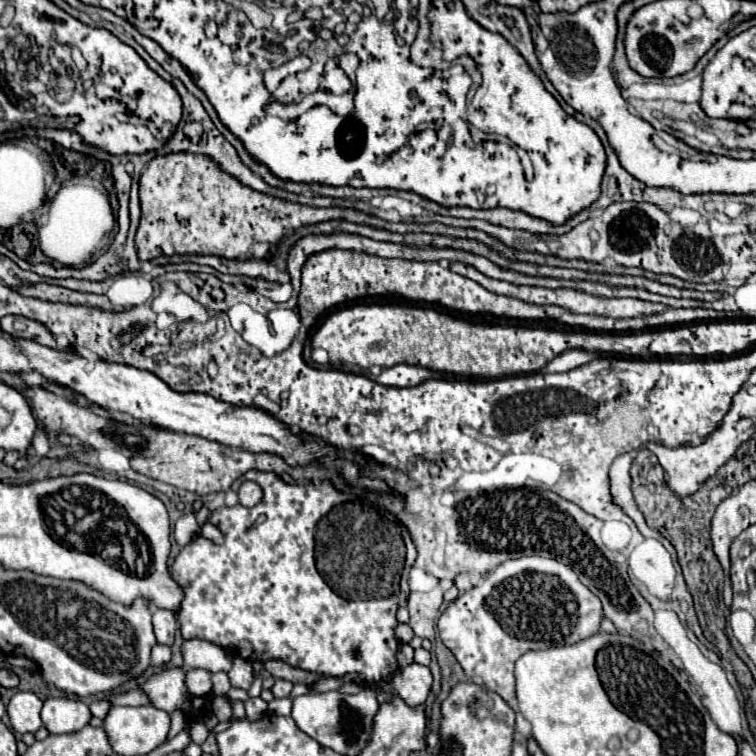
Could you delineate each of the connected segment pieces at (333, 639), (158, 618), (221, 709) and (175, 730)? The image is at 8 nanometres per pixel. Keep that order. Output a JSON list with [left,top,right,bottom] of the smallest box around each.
[[170,471,416,687],[152,609,176,645],[212,697,232,721],[168,711,186,739]]

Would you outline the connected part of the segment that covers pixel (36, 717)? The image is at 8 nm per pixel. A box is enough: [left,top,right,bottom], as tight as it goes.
[6,691,42,733]

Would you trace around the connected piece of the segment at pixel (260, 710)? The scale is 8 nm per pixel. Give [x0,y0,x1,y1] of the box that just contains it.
[244,697,266,721]

